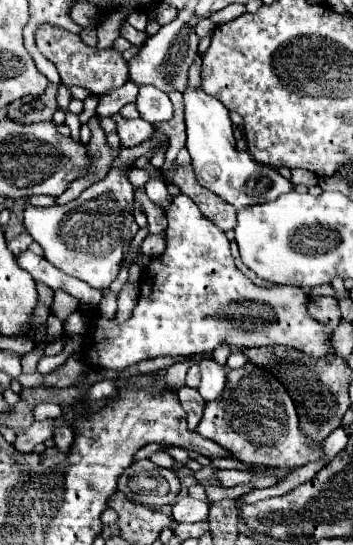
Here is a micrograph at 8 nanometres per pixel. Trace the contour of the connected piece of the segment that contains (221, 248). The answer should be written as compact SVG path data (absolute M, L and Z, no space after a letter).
M184 194L176 196L170 204L170 208L166 210L166 216L168 216L168 228L166 228L166 250L162 256L158 258L152 258L152 262L148 264L148 268L144 270L142 274L142 286L140 286L140 296L138 296L138 304L132 312L132 316L124 322L124 324L116 324L116 320L106 320L106 318L92 318L90 322L90 330L86 334L86 358L92 366L100 366L100 368L110 368L110 370L124 370L132 364L138 364L142 360L148 360L148 358L156 358L156 356L180 356L180 354L210 354L218 344L228 344L230 348L254 348L254 346L274 346L274 344L284 344L284 346L292 346L292 348L298 348L300 352L306 352L310 356L328 356L328 354L336 354L332 344L330 344L330 336L332 336L332 330L324 324L318 324L312 316L308 316L308 296L304 294L302 288L298 286L272 286L272 288L262 288L262 286L256 286L252 280L248 280L234 264L234 258L230 254L230 242L226 238L226 234L216 228L214 222L210 222L200 210L198 206Z

